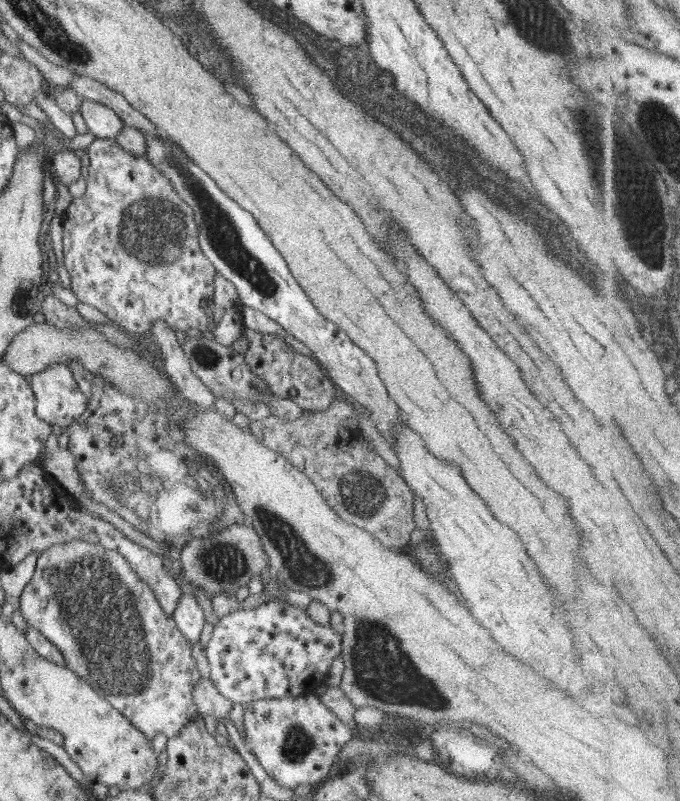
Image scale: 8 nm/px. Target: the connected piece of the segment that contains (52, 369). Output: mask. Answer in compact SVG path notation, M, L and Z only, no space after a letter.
M66 363L48 365L42 372L29 376L29 386L34 392L35 414L38 419L68 427L87 410L87 399L74 378L73 371Z

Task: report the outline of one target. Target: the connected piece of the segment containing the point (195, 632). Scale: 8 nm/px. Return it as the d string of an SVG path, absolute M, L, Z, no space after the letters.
M186 592L182 593L172 618L177 624L178 630L188 639L190 646L200 642L200 636L206 621L202 606L198 605L194 595L186 594Z

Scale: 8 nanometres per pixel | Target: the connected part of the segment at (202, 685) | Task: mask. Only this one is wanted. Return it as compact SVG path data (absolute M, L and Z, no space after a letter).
M201 677L196 682L192 695L194 695L194 703L198 707L200 717L205 715L214 716L221 721L229 718L233 702L214 686L214 682L210 678Z

